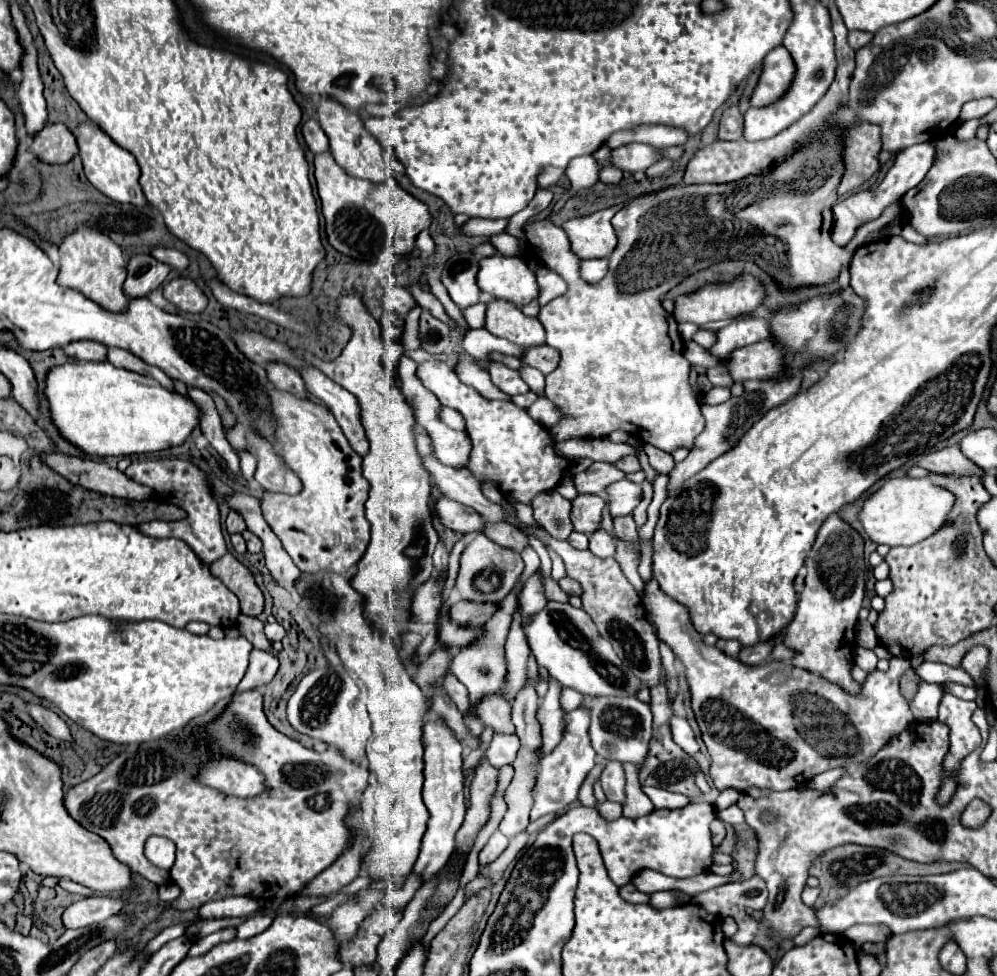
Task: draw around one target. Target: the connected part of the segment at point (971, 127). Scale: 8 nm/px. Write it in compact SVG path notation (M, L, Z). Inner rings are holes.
M976 119L976 121L966 121L966 123L962 123L962 125L956 129L954 137L960 137L960 141L964 141L964 139L968 139L968 137L974 137L978 125L980 125L980 119Z

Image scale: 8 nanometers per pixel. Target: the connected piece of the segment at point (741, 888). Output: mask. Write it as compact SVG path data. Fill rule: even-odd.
M758 875L738 881L720 885L716 889L704 891L690 899L694 905L702 905L708 913L718 917L734 917L738 923L738 933L732 937L738 945L750 945L756 935L756 919L750 915L750 909L764 909L766 905L766 883Z

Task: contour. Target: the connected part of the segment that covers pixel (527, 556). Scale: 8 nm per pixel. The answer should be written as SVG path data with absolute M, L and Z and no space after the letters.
M527 545L520 554L522 559L524 559L524 563L526 563L526 569L522 573L522 577L526 581L532 575L532 571L536 571L540 567L540 559L538 559L538 555L536 555L536 552L530 545Z

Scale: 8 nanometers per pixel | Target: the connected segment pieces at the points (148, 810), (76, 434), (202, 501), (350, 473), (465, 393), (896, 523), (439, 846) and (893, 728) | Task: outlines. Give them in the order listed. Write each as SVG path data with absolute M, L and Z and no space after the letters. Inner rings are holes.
M250 689L234 693L226 709L206 725L194 729L188 739L162 737L132 751L120 753L110 765L106 765L98 775L72 787L64 795L64 805L68 813L88 831L100 835L110 845L114 857L128 865L132 873L139 874L158 886L169 881L169 871L159 869L146 861L142 847L150 835L162 835L176 843L176 863L174 863L174 883L180 887L180 897L176 897L170 907L176 911L198 909L200 905L226 899L226 897L254 897L254 899L290 899L300 895L304 885L312 881L320 871L324 871L350 843L350 829L344 825L344 815L352 805L358 805L362 793L368 785L368 771L362 765L348 763L334 749L316 753L306 749L298 741L276 731L264 711L262 711L262 691ZM216 757L232 757L248 765L256 765L268 781L268 789L260 797L248 797L248 801L238 797L228 797L220 791L198 781L198 773L206 763Z
M64 363L46 373L44 395L50 403L50 419L60 431L62 439L78 447L86 455L98 457L126 457L134 453L154 453L168 447L182 445L190 431L200 421L200 411L194 401L166 391L156 379L118 369L112 363Z
M156 459L156 461L138 461L130 463L126 469L126 475L134 479L136 483L142 483L150 489L154 489L156 495L160 497L174 497L174 503L182 507L188 515L186 519L180 521L151 521L142 523L136 527L140 533L146 537L156 537L156 539L166 539L166 537L176 537L186 541L192 551L198 555L198 559L206 565L212 561L220 559L226 553L226 541L220 531L220 511L218 503L212 499L210 489L206 485L206 475L192 463L180 461L180 459Z
M274 387L268 389L272 397L272 413L276 417L276 441L282 445L282 457L288 467L292 467L304 483L302 493L284 495L284 493L264 493L262 513L270 529L282 541L282 547L292 557L296 567L302 573L348 573L364 555L370 541L370 525L364 517L364 503L368 499L368 481L362 475L362 457L344 441L344 433L340 433L340 425L332 413L324 407L312 403L310 399L298 399L290 393L278 391Z
M440 361L420 363L416 375L442 405L462 413L466 421L466 433L472 439L472 453L466 467L480 485L492 483L500 489L504 501L528 505L532 497L544 491L552 491L560 483L566 469L570 467L570 461L556 453L548 429L528 417L524 409L508 401L490 401L482 397L476 393L476 389L464 385L452 367Z
M896 477L896 479L888 479L878 491L866 497L858 513L858 519L868 539L876 545L888 545L888 547L914 545L924 537L930 537L944 525L952 505L954 505L952 493L932 485L928 479Z
M426 721L424 723L424 741L426 741L426 753L424 753L424 789L422 799L426 809L430 811L428 829L422 839L420 855L414 863L412 873L418 877L420 885L424 881L430 881L436 877L436 873L448 863L450 853L454 851L454 837L460 829L464 815L466 815L466 803L464 803L464 775L462 775L462 745L454 739L452 731L442 721Z
M650 581L644 587L642 603L646 607L648 621L654 623L656 635L670 645L670 649L686 667L686 679L692 693L692 709L702 729L706 749L712 757L710 777L718 791L732 787L758 798L772 791L796 789L808 783L814 775L836 767L858 767L860 763L868 761L890 739L890 735L898 735L910 725L910 719L914 719L908 701L902 697L898 687L900 677L906 669L910 669L908 659L894 657L890 659L888 671L868 673L866 681L862 683L862 693L852 697L838 685L832 685L804 669L794 669L786 661L770 661L762 667L748 667L738 659L724 655L716 647L706 647L702 643L702 635L692 629L688 611L664 595L656 581Z

